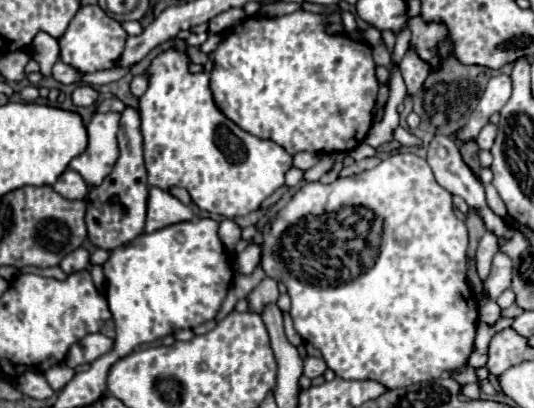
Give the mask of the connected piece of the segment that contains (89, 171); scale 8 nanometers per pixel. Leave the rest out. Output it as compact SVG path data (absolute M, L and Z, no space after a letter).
M98 112L88 124L88 148L84 154L70 162L88 186L98 186L110 172L118 158L118 132L120 114L118 112Z

